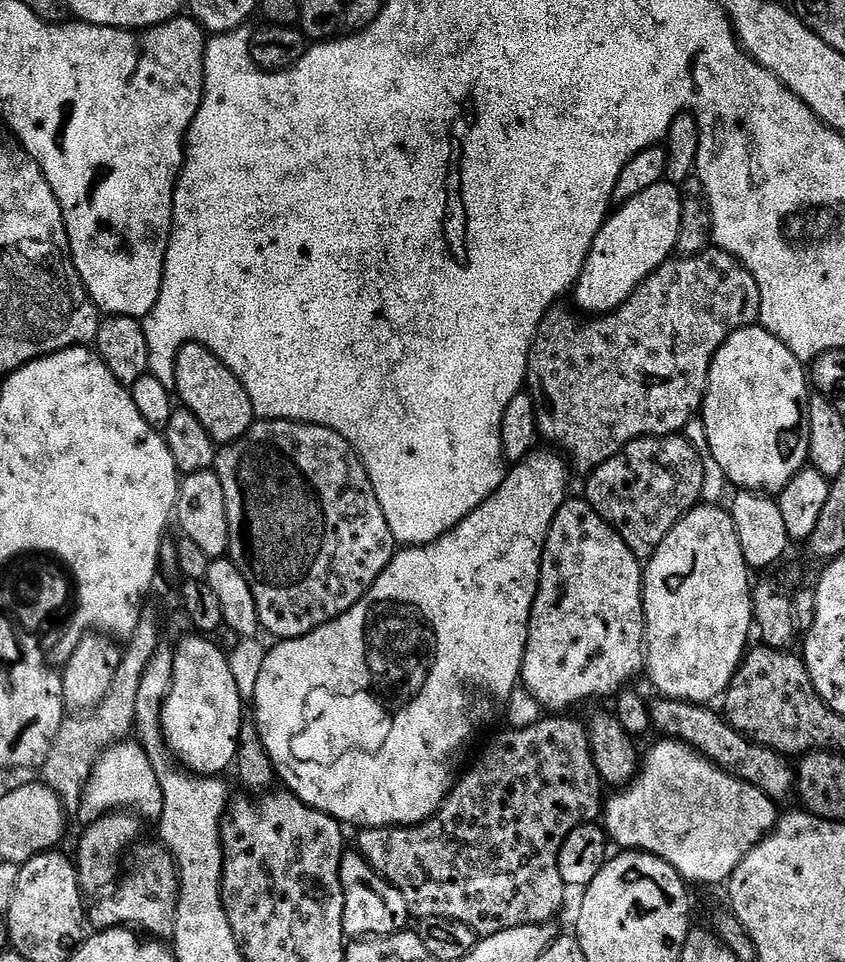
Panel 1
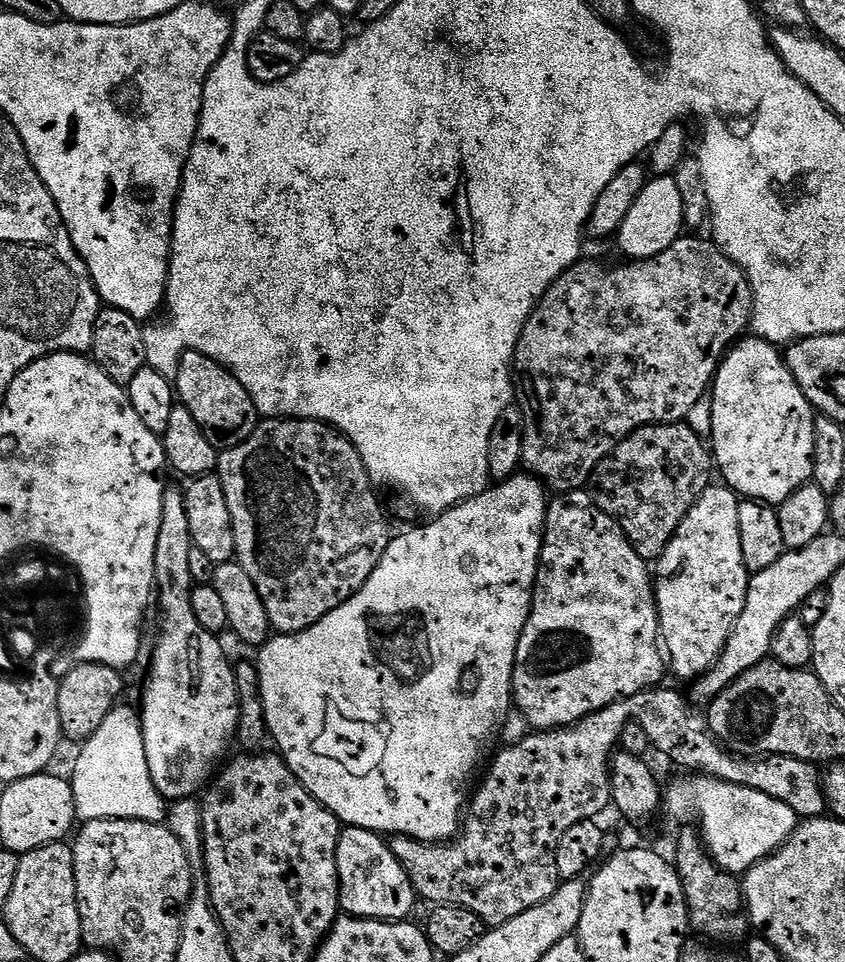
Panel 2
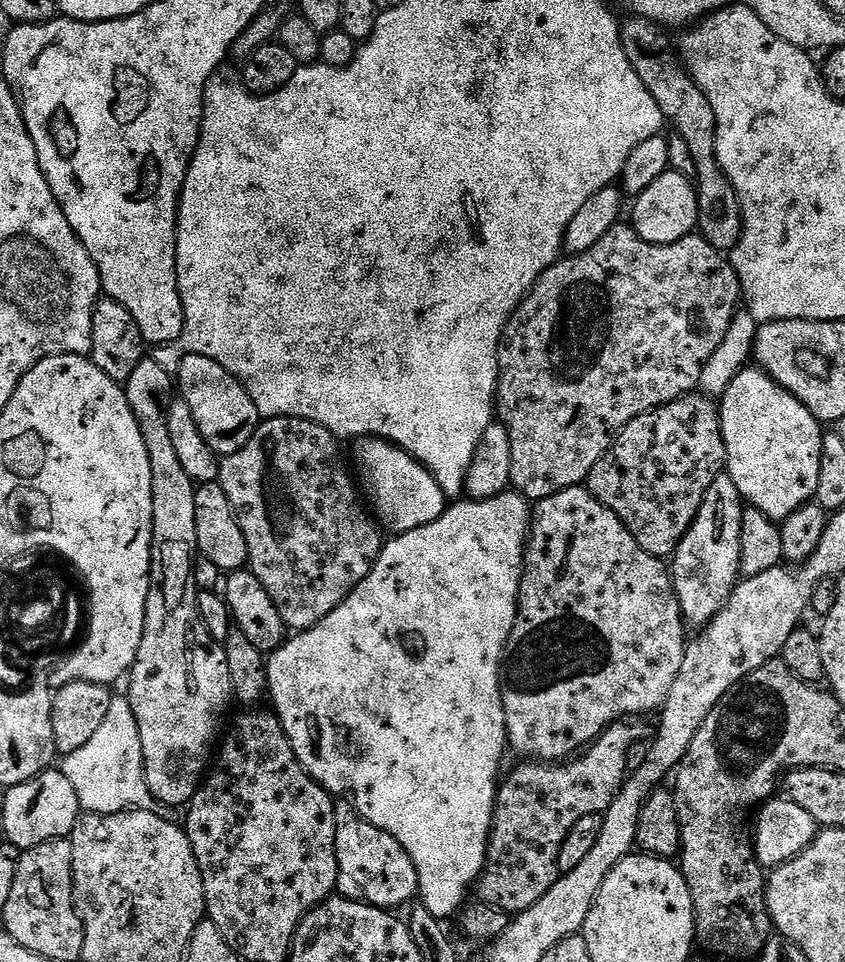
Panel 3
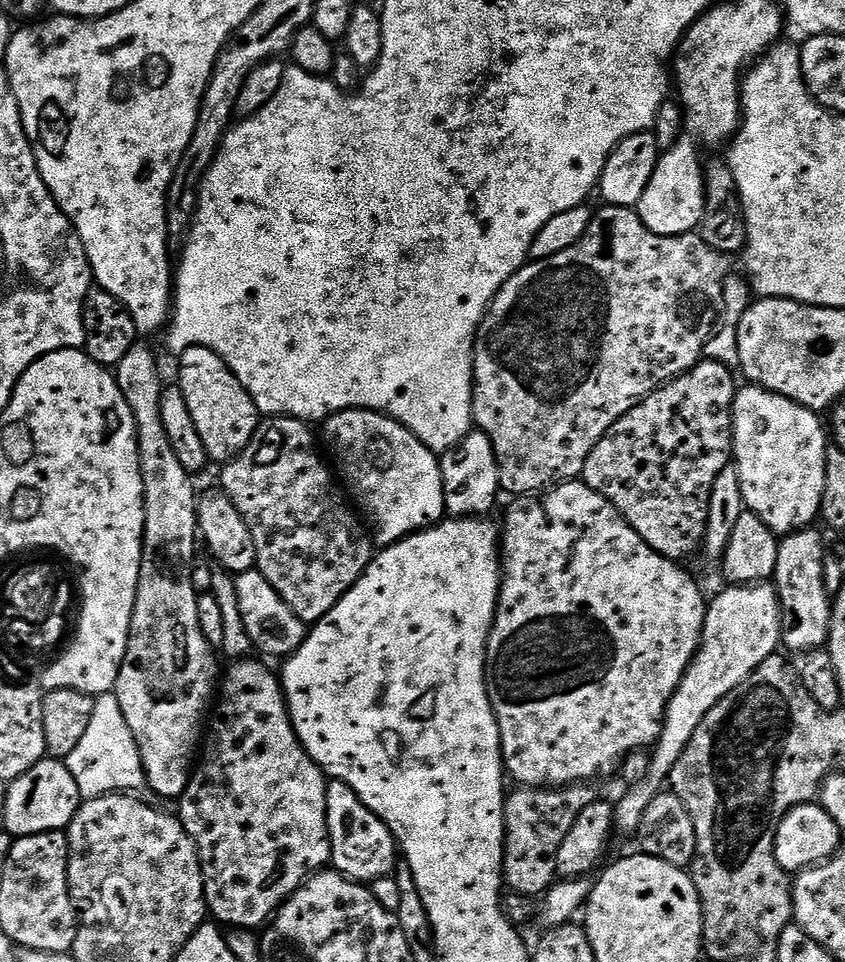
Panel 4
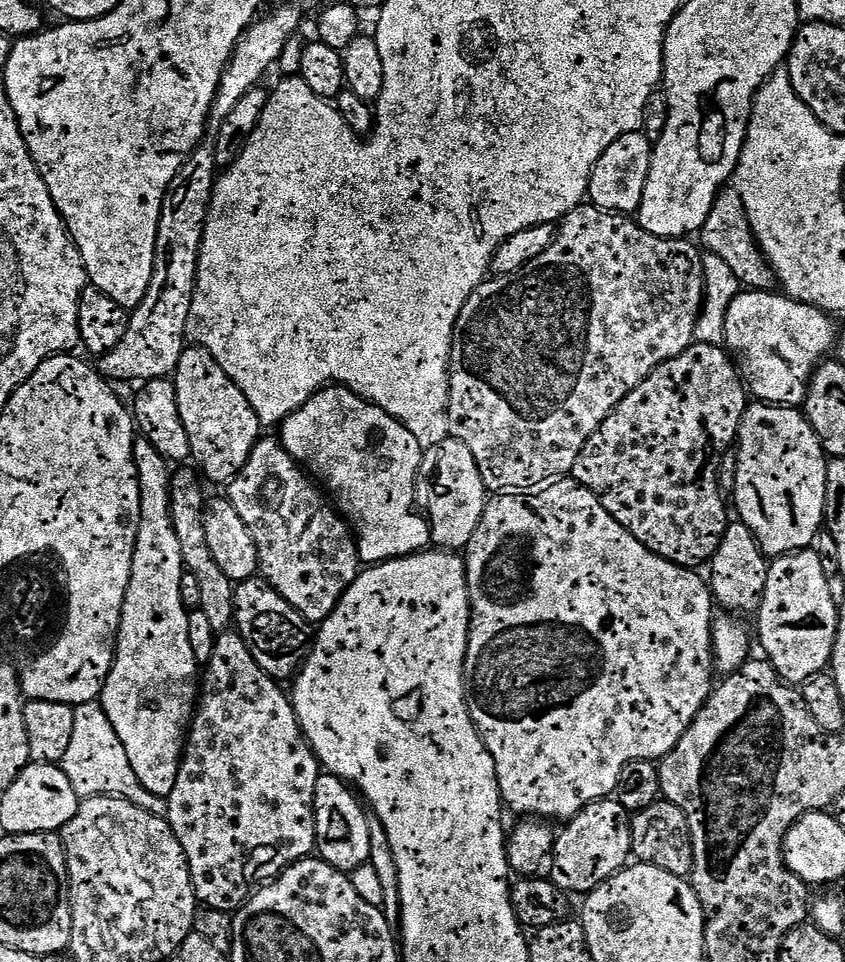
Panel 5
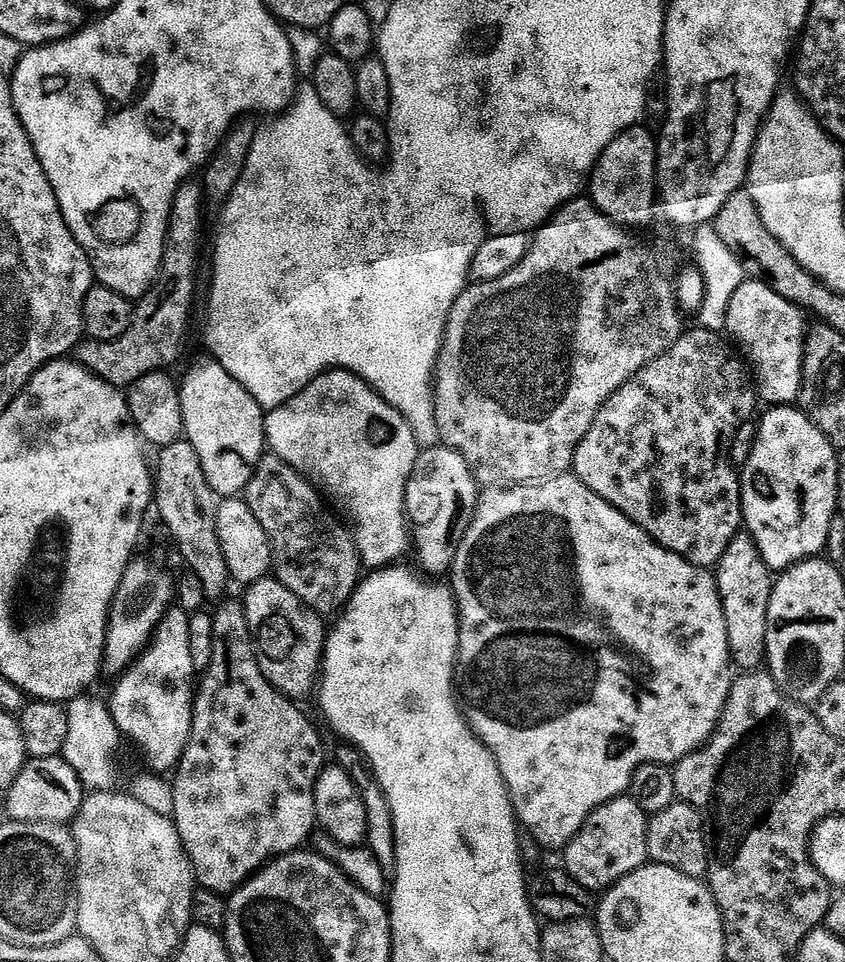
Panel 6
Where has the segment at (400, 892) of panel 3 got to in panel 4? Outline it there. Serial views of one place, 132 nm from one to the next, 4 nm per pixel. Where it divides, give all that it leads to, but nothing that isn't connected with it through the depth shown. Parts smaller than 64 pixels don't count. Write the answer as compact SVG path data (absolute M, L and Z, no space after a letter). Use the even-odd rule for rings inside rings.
M339 782L329 783L328 786L328 835L332 837L331 863L335 871L344 873L350 880L357 882L372 882L368 880L380 880L392 868L392 859L398 856L398 848L393 843L388 827L377 818L375 812L371 812L360 800L356 791L349 784Z

